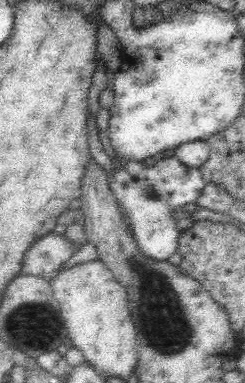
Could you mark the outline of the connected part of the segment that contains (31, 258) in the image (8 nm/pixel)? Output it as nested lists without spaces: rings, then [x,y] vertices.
[[[60,231],[41,236],[25,253],[21,273],[50,280],[81,247],[75,246]]]

